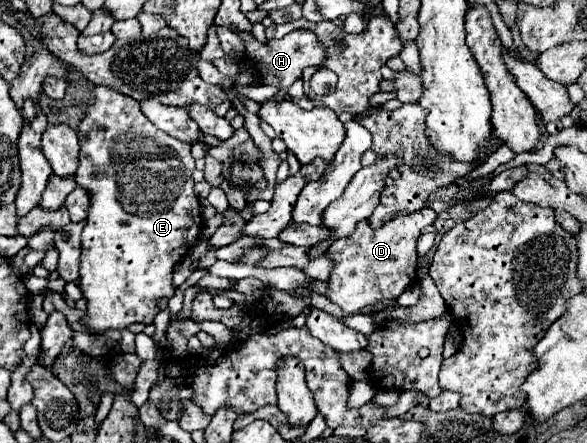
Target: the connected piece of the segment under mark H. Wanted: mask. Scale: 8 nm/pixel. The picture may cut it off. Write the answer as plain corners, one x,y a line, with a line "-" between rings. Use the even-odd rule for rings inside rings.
292,31
286,37
278,41
268,41
268,43
258,43
254,35
250,33
238,33
244,39
248,59
258,59
254,61
254,67
264,75
266,85
276,85
280,89
290,89
290,85
302,75
302,69
308,65
322,65
326,59
326,49
322,43
318,43
318,37
312,31

